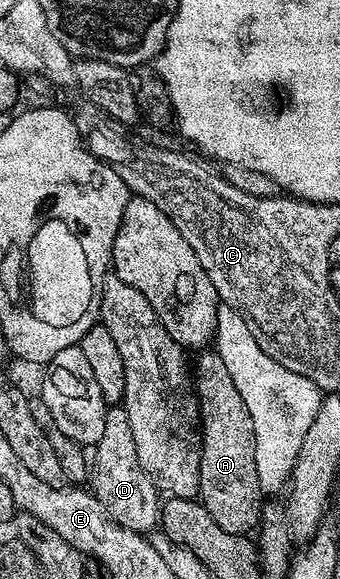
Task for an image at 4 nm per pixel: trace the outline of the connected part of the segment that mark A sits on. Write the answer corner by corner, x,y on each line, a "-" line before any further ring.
203,350
196,356
199,357
193,360
193,391
199,400
199,424
205,437
198,499
221,530
246,536
260,527
265,507
265,493
257,478
253,418
249,418
245,398
237,391
219,351

